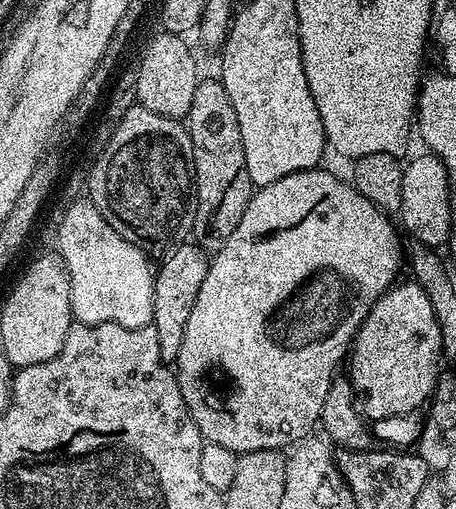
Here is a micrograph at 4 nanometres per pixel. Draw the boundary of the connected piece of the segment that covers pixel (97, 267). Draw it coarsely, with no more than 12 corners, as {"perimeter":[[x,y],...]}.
{"perimeter":[[92,204],[60,220],[72,314],[152,322],[154,268]]}

